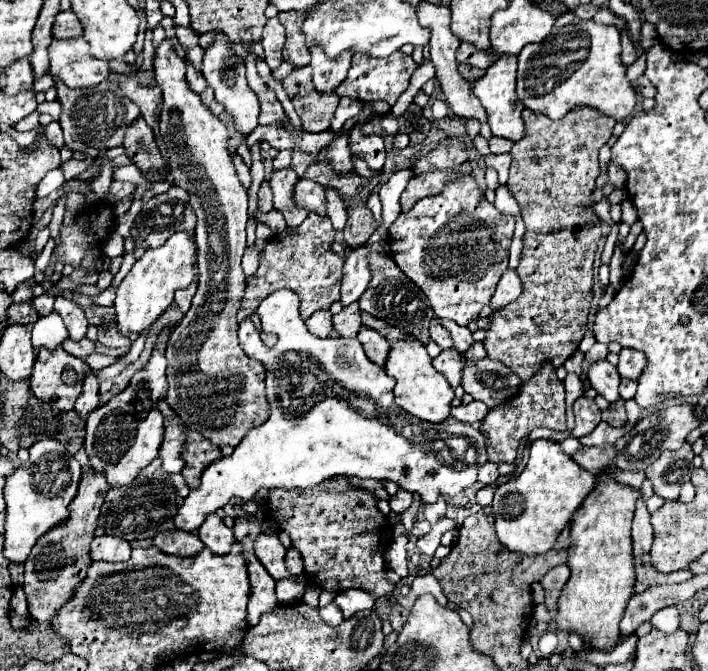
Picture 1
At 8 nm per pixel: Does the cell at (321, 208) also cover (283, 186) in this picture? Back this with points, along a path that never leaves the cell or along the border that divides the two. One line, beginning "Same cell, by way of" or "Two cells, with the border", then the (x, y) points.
Two cells, with the border (300, 179), (299, 183), (295, 186), (294, 189), (294, 201), (299, 208), (307, 209), (310, 211)

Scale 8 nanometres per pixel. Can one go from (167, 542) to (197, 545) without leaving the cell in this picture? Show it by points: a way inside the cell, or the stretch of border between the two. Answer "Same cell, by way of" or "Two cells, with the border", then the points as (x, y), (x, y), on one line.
Same cell, by way of (170, 535)

